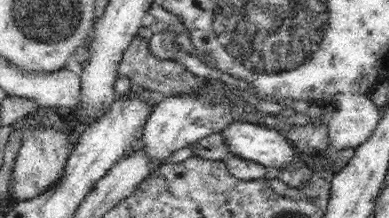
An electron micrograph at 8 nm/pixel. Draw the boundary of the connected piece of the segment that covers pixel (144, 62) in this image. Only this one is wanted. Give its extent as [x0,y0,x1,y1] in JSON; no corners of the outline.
[117,26,205,104]

